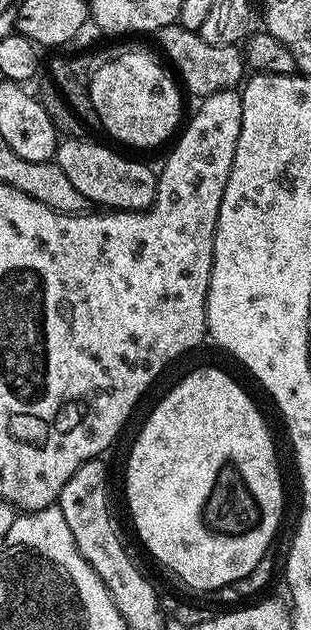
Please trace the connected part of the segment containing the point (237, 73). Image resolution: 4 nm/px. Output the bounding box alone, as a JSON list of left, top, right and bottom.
[155,24,247,99]

